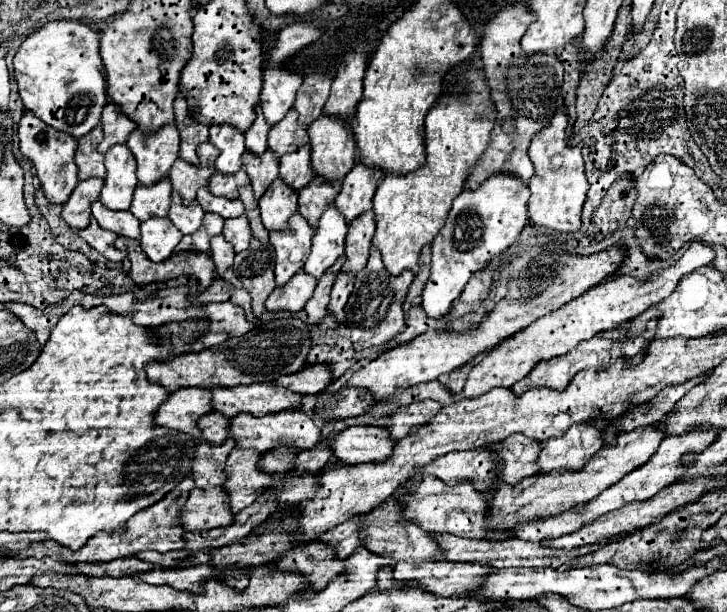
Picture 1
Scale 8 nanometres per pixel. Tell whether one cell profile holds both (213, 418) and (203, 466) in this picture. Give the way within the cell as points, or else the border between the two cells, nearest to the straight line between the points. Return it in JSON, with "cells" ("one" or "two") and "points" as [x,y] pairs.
{"cells":"two","points":[[200,442],[206,441],[206,443],[210,443],[212,445],[217,446],[221,445],[222,443],[225,443],[227,441],[227,438],[229,438]]}

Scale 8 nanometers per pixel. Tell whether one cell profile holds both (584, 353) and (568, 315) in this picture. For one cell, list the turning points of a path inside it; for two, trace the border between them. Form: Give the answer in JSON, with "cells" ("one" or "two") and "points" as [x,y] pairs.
{"cells":"two","points":[[544,360],[557,357],[558,355],[566,355],[568,351],[573,351],[582,341],[589,341],[594,338],[594,335],[614,330],[616,327]]}

